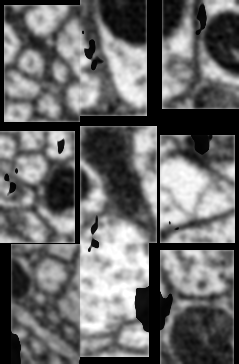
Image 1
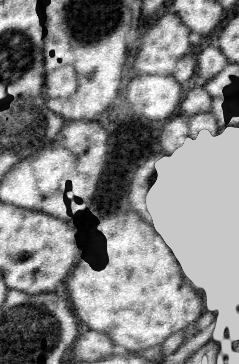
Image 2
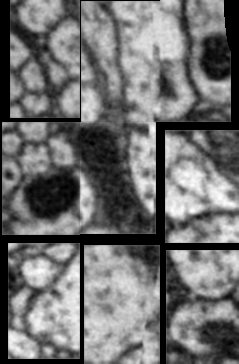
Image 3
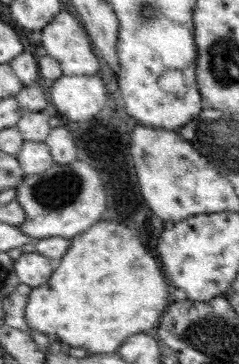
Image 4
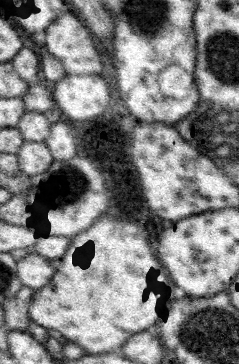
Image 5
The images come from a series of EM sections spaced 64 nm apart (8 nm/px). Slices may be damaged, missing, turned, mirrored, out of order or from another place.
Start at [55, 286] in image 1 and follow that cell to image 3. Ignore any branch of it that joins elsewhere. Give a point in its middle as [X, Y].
[39, 272]

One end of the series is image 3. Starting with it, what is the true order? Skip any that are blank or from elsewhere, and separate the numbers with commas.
3, 4, 5, 2, 1

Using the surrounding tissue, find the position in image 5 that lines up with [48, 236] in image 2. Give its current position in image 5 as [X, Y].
[190, 236]

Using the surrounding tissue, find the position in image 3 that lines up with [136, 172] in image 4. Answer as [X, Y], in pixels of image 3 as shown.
[131, 172]

